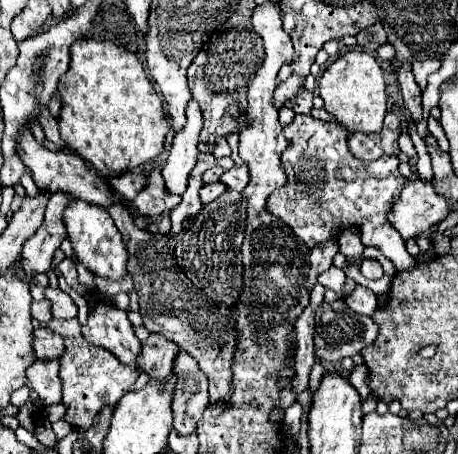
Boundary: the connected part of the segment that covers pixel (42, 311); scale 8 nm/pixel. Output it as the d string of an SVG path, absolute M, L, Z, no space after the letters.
M43 299L43 301L33 301L33 319L39 323L49 323L53 319L51 313L51 301Z

